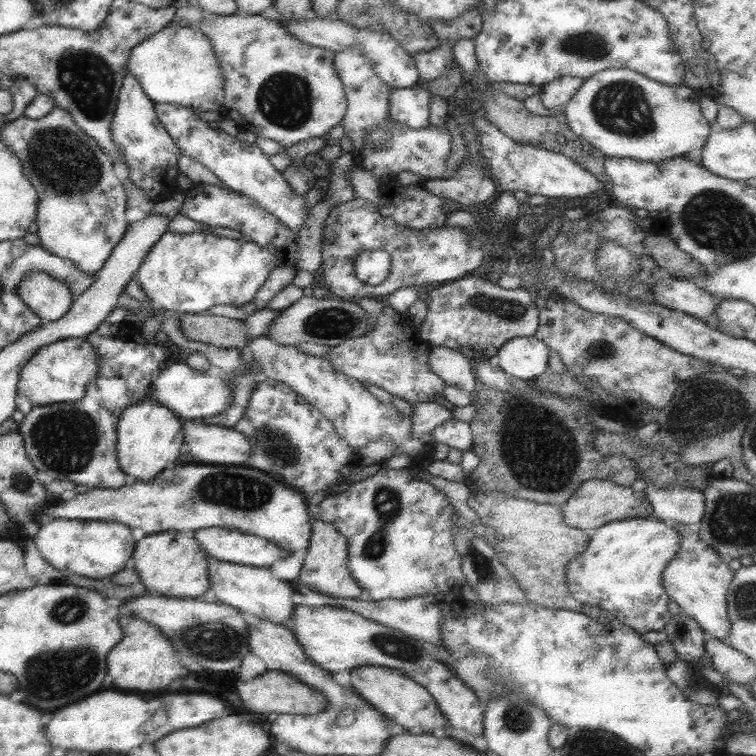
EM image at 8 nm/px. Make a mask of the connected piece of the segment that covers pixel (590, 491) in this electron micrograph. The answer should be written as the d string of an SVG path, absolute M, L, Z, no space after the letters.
M585 480L561 506L563 522L569 528L577 528L581 532L595 532L603 524L611 524L615 520L629 520L629 518L651 518L653 510L645 498L645 492L633 492L631 486L623 488L609 480Z

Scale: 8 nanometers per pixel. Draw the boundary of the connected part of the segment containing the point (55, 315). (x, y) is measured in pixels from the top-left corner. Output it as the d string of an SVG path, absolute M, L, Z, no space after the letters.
M29 272L17 286L23 304L41 320L41 326L65 316L71 308L71 290L45 272Z

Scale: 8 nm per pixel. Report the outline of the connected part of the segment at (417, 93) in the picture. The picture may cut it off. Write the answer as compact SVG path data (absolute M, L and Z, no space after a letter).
M421 86L399 88L389 92L389 120L401 122L409 128L429 128L429 104L431 94Z

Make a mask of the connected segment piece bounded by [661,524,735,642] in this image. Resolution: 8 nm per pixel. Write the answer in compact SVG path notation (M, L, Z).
M673 524L673 528L679 534L679 548L661 572L661 584L669 596L669 602L675 602L679 610L687 614L691 620L695 620L709 638L727 642L729 636L727 590L735 570L731 570L731 566L701 540L699 528L693 532L685 524Z

